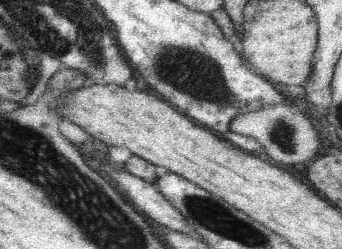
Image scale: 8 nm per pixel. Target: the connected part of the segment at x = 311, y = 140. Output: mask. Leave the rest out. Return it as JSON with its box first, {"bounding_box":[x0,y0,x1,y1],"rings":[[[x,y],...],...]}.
{"bounding_box":[229,105,319,165],"rings":[[[265,105],[244,115],[234,116],[229,121],[231,132],[257,140],[261,144],[260,152],[276,163],[306,165],[315,161],[319,152],[319,137],[317,131],[309,123],[307,116],[291,109],[289,105]]]}

